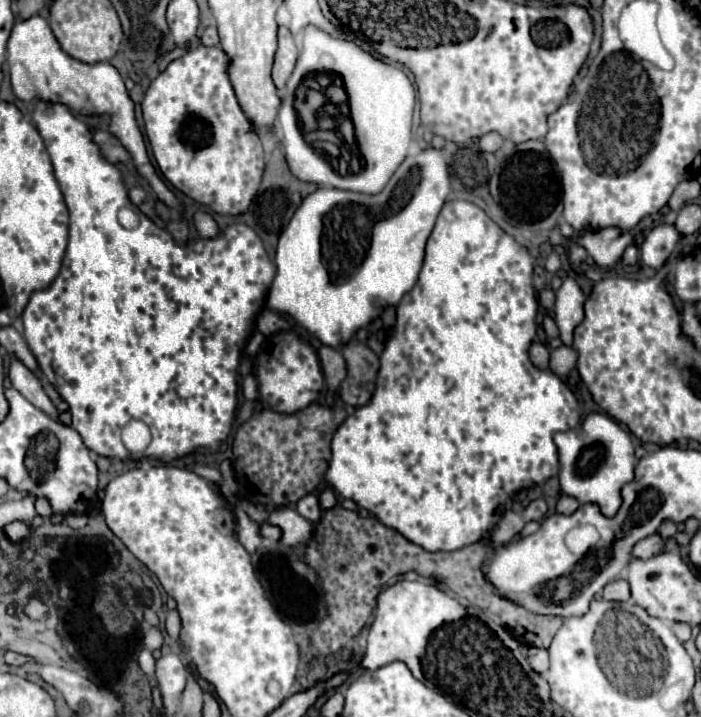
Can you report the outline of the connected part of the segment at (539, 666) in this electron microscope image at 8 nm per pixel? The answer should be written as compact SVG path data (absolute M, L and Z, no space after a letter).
M531 648L529 652L529 660L531 660L531 668L539 674L549 670L549 656L547 650L539 650L539 648Z

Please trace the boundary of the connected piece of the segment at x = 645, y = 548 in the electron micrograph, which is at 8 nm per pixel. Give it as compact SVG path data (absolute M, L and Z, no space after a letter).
M659 534L647 536L647 538L643 538L641 542L637 542L637 544L635 544L635 548L633 548L633 558L647 560L647 558L651 558L651 556L659 554L659 552L661 552L661 548L663 548L663 544L665 544L665 540L663 540Z

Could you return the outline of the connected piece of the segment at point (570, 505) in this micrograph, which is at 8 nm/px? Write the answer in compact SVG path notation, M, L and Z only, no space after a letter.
M561 496L559 502L557 502L557 512L565 514L565 516L573 514L577 508L579 508L579 502L575 498L571 498L571 496Z

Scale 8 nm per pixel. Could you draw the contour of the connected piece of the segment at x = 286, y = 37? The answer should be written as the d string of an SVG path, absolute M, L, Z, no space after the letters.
M279 26L279 48L275 52L275 64L273 64L273 82L277 88L285 88L295 68L295 56L297 48L293 34L285 26Z

